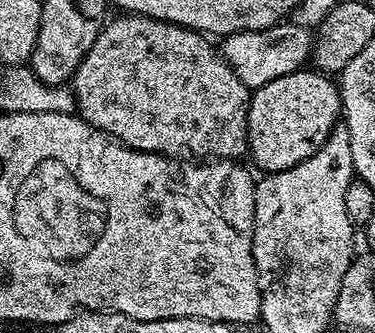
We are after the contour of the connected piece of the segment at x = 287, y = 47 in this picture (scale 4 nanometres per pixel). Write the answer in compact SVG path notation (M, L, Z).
M286 20L266 30L244 30L224 35L219 49L221 55L229 61L229 67L243 80L250 91L258 90L263 84L271 84L271 80L279 80L279 76L287 76L291 72L302 69L310 61L313 53L315 34L310 27L297 26L292 20Z

